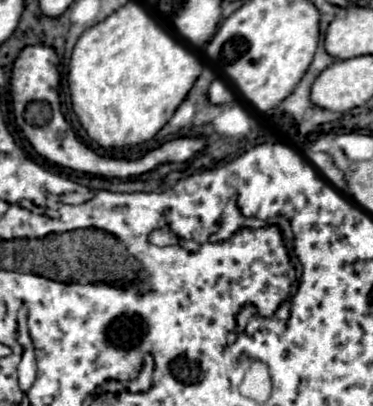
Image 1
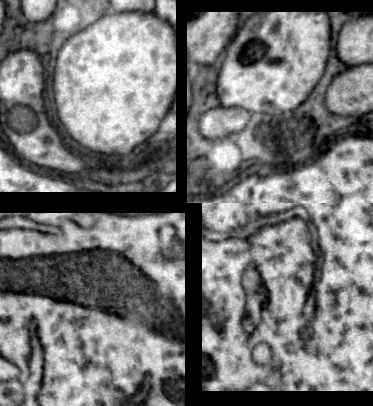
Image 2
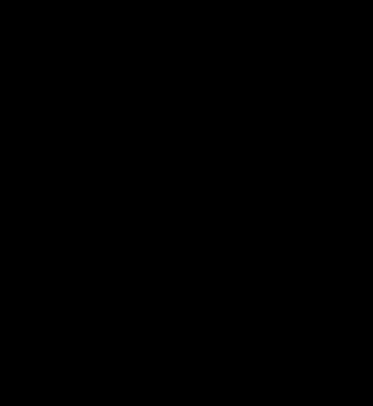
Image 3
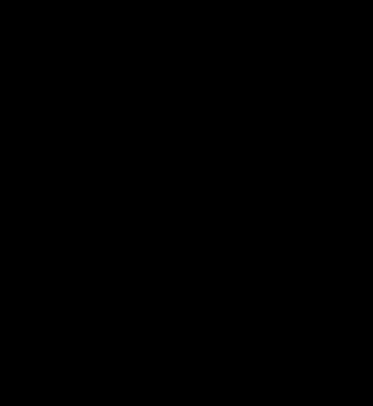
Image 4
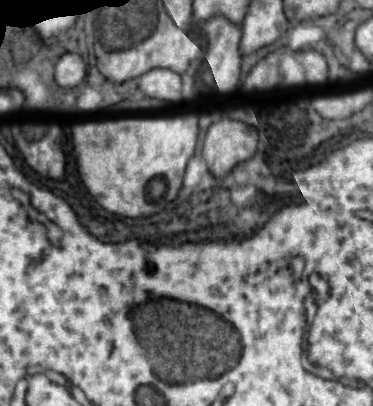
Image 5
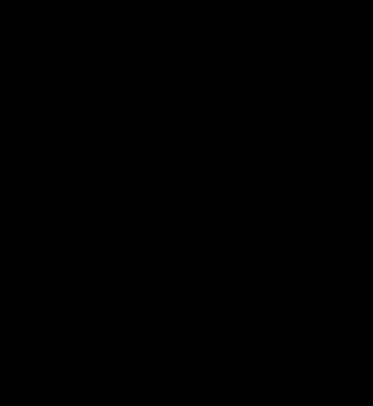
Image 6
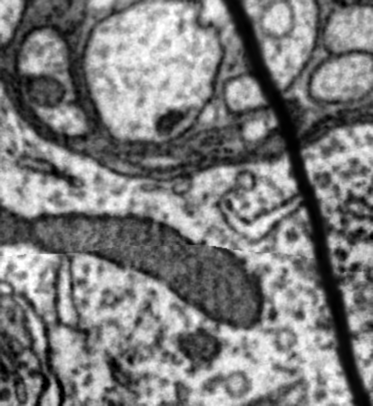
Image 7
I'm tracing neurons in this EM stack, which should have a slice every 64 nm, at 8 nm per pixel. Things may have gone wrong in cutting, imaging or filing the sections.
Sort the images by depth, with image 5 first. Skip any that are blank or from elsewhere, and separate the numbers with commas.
5, 7, 2, 1

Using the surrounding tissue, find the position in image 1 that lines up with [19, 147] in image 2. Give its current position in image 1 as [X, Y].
[32, 140]

